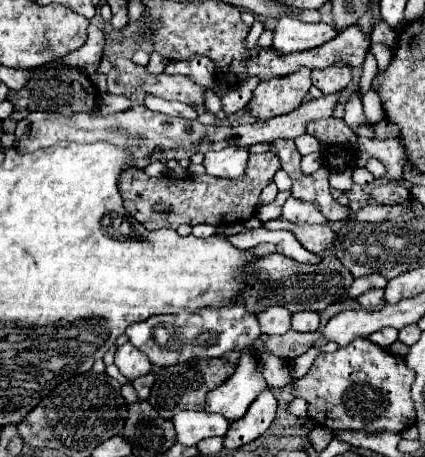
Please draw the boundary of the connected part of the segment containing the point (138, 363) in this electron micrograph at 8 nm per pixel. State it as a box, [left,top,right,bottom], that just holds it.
[114,342,152,380]

